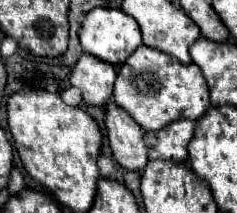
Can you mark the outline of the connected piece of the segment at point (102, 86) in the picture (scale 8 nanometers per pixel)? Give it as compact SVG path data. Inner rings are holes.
M82 53L72 67L70 83L82 91L82 99L88 105L104 107L112 95L114 89L114 67L102 65L102 61L94 61L94 57L86 57Z

